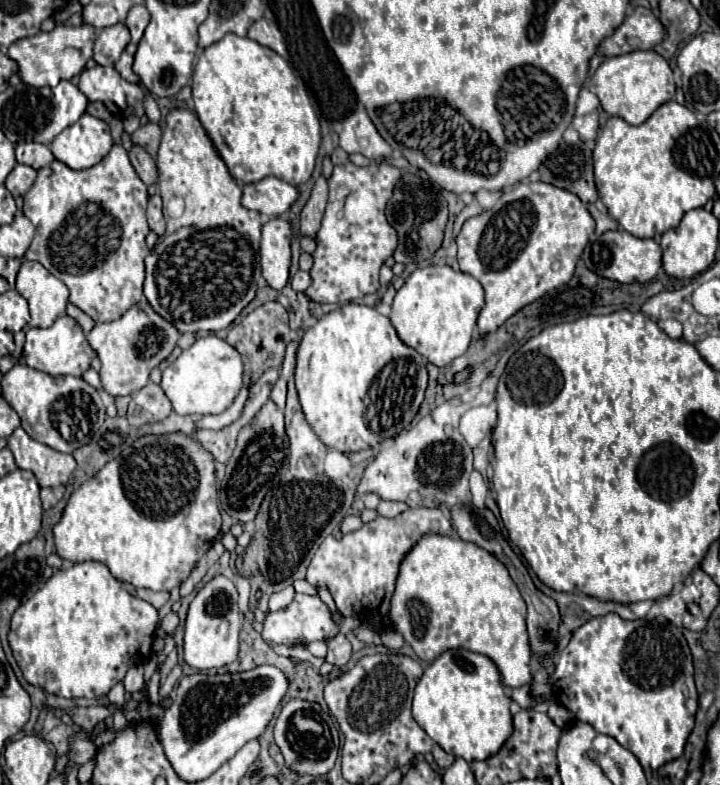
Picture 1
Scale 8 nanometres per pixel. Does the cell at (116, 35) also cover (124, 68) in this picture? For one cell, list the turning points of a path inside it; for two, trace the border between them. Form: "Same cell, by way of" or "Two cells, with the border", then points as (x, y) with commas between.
Two cells, with the border (114, 66), (117, 63), (117, 60), (119, 60), (119, 58), (122, 56), (122, 53), (125, 51), (125, 48), (131, 41)

